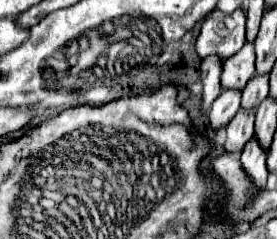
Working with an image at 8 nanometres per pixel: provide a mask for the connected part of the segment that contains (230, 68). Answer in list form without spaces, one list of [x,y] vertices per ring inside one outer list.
[[[244,42],[244,48],[240,48],[230,60],[224,60],[224,72],[222,72],[222,88],[244,88],[244,84],[254,74],[254,44]]]

